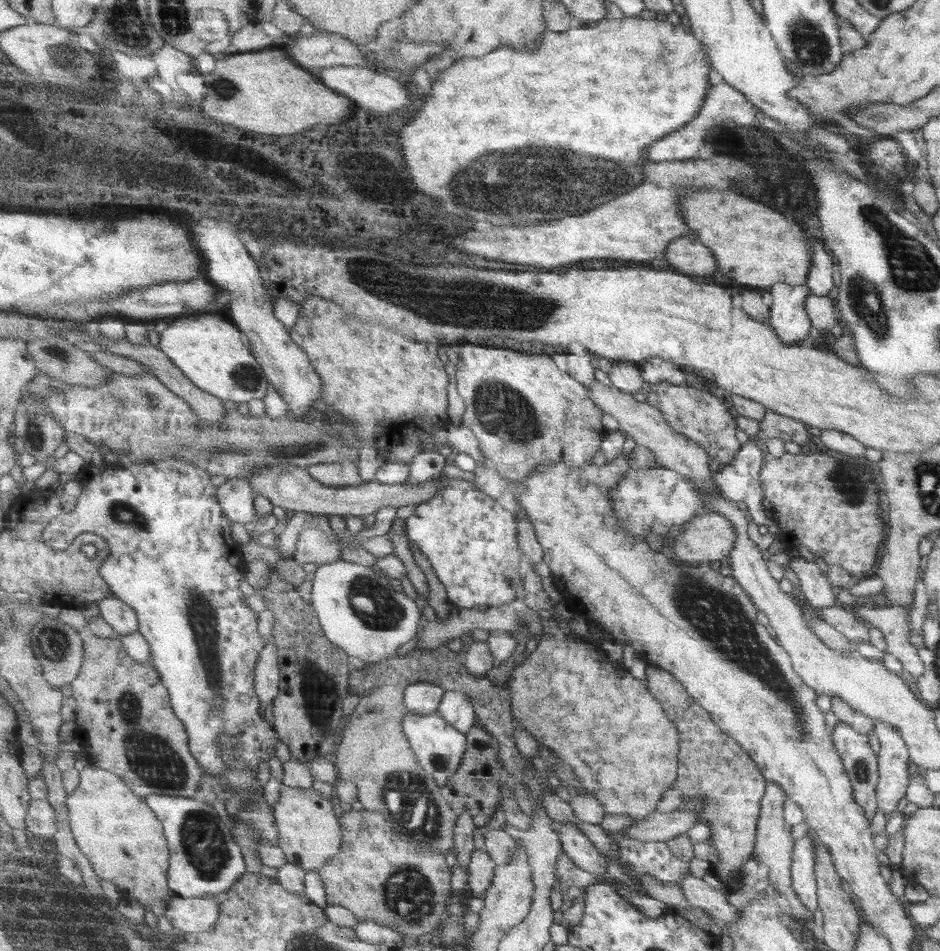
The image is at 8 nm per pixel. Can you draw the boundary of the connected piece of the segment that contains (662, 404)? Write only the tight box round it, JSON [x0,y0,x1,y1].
[648,383,740,468]

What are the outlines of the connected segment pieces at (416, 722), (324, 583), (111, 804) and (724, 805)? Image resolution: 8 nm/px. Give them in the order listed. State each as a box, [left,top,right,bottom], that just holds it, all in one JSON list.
[[404,710,468,789],[312,561,423,664],[69,764,178,916],[647,663,767,884]]

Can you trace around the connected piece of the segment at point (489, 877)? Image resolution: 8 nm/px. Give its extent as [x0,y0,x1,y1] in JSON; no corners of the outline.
[468,849,497,899]

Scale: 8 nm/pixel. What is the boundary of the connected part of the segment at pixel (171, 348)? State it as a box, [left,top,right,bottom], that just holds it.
[160,314,271,403]

